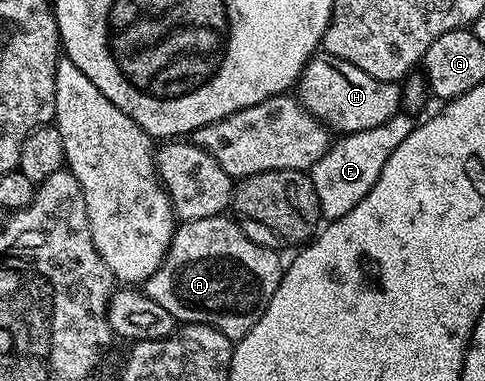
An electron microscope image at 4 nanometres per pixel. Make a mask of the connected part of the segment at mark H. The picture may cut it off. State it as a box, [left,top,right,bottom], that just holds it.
[298,51,402,135]

